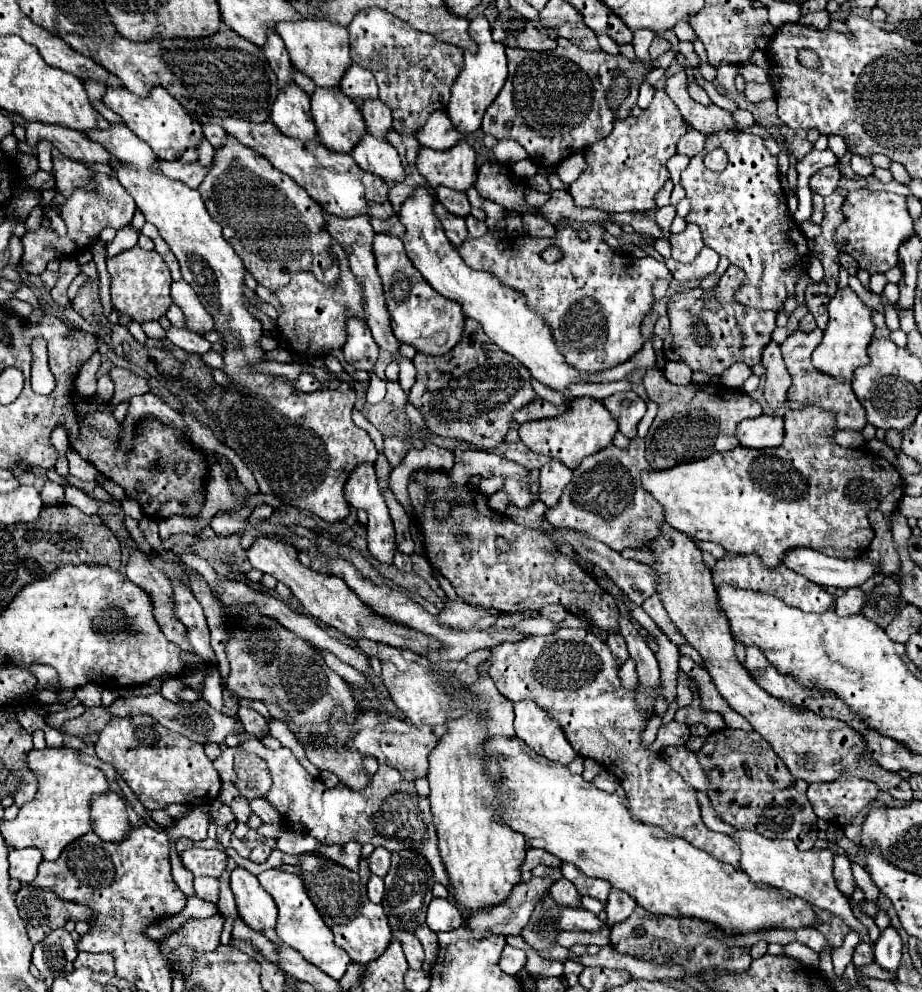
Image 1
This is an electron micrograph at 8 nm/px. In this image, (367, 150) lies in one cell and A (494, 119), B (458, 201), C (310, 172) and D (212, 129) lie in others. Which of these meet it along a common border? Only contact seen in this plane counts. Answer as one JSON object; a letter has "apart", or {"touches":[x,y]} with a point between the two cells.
{"A":"apart","B":"apart","C":{"touches":[368,171]},"D":"apart"}

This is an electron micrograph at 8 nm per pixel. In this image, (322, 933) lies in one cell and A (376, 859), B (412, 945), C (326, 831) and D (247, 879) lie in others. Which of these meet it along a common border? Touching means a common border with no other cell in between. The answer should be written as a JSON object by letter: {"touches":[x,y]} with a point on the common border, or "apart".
{"A":"apart","B":"apart","C":"apart","D":{"touches":[272,899]}}

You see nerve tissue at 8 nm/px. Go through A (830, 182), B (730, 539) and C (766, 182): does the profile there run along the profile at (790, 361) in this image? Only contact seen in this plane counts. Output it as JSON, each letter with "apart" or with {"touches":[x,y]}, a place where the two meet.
{"A":"apart","B":{"touches":[823,410]},"C":"apart"}

